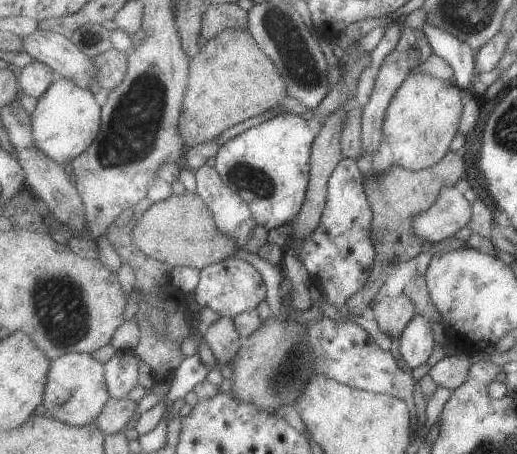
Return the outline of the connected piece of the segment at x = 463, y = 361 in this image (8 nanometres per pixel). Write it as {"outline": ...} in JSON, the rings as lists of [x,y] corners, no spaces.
{"outline":[[[466,354],[446,356],[430,368],[431,378],[437,386],[455,391],[469,379],[468,373],[471,365],[471,356]]]}

